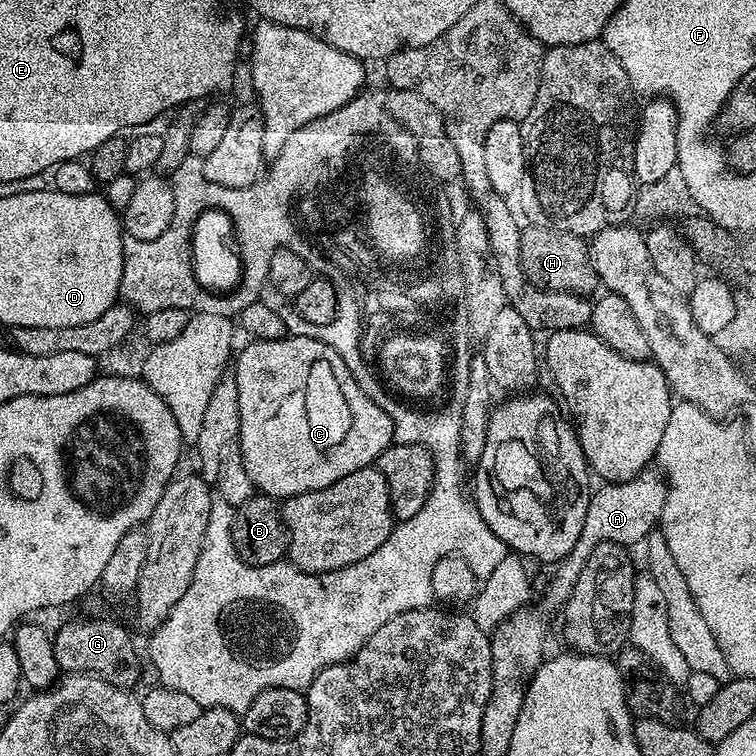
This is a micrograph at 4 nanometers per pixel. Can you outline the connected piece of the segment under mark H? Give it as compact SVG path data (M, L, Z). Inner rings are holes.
M537 224L525 227L520 234L520 261L524 277L535 288L545 288L548 292L567 292L569 296L585 298L591 297L591 292L598 288L590 244L585 237L562 230L550 230Z

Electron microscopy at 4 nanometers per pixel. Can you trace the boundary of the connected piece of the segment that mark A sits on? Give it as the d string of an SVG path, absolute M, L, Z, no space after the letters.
M655 467L644 468L634 478L621 484L607 482L588 497L586 522L582 522L582 534L578 534L578 542L574 542L574 550L566 554L564 560L555 565L556 577L548 584L548 597L544 604L548 608L563 605L574 590L574 582L578 582L578 574L582 574L582 566L586 566L586 558L594 554L594 546L602 546L602 542L614 542L625 546L644 542L648 535L660 523L662 506L666 504L668 482Z

